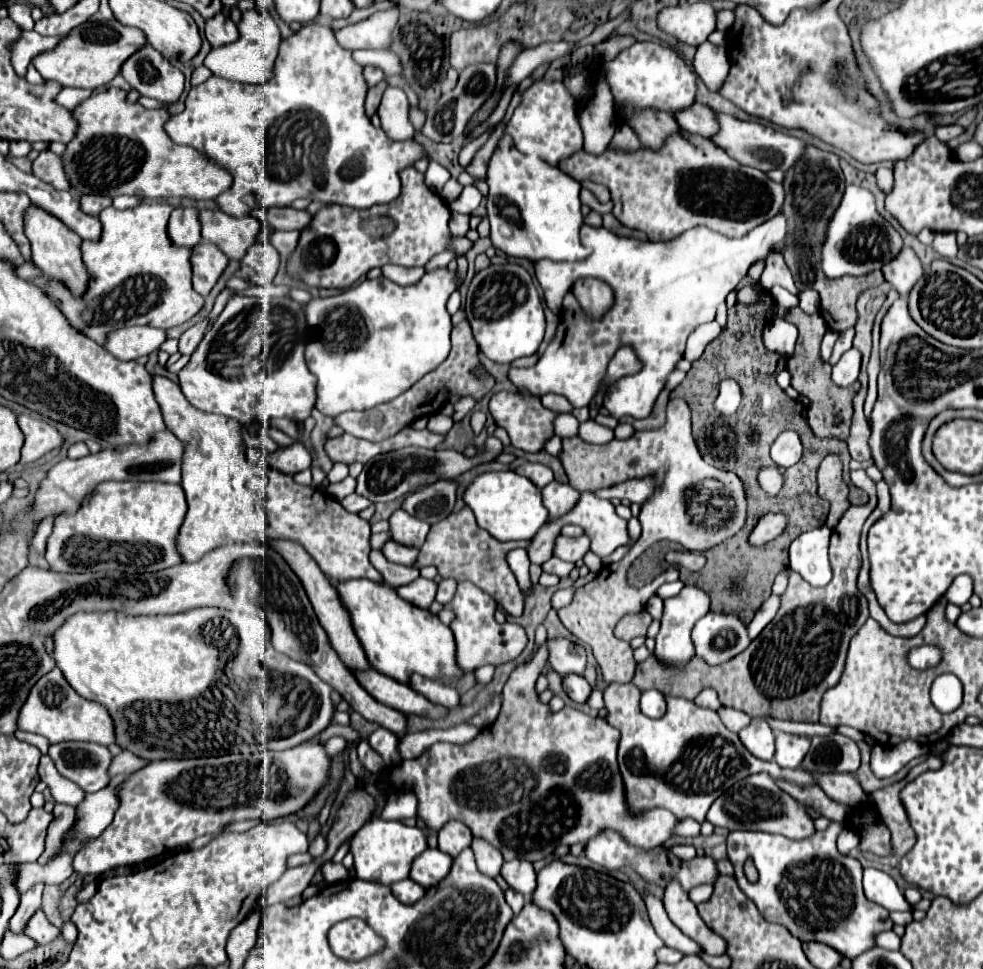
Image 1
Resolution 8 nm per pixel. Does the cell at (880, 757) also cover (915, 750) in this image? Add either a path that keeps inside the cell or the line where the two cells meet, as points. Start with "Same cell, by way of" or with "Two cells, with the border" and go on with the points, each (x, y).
Same cell, by way of (878, 763), (894, 762)

